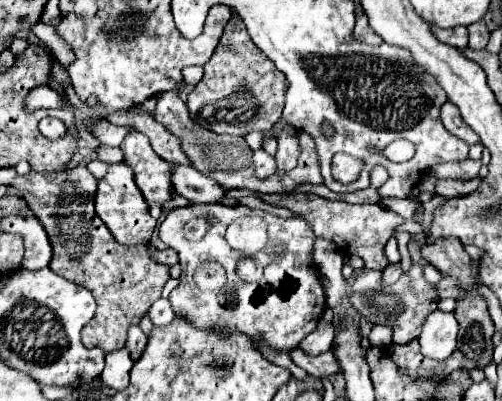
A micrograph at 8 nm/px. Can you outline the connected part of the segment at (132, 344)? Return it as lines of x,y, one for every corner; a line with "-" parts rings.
131,325
129,337
127,337
127,349
129,349
133,361
137,361
141,357
145,345
147,345
147,335
141,331
139,325

